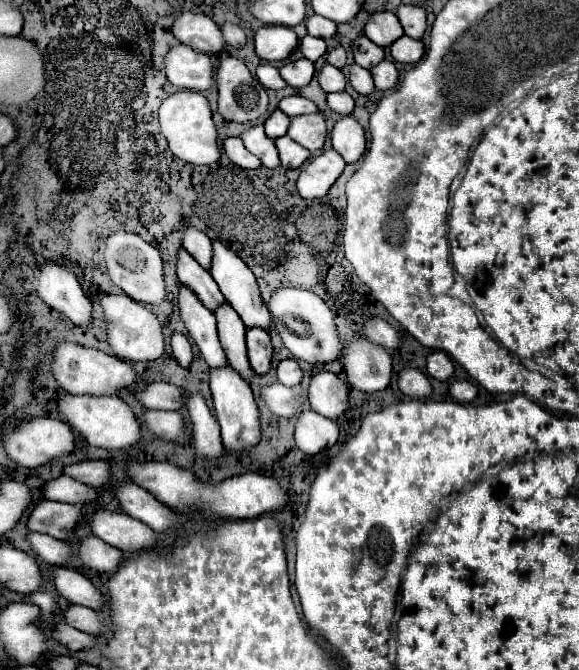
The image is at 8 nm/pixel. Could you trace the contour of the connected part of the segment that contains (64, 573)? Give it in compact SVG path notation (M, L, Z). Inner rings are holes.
M53 566L51 576L53 576L55 590L71 604L81 604L81 606L87 606L93 610L99 610L103 606L99 590L83 574L75 572L71 568Z

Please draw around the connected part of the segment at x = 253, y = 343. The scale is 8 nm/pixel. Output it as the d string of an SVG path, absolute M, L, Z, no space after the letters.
M247 328L245 340L247 340L247 358L251 370L255 374L265 374L269 370L271 356L273 356L269 332L261 328Z

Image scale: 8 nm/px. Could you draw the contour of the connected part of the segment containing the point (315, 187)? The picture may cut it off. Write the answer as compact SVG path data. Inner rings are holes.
M329 148L321 152L303 166L297 180L299 194L307 200L323 198L333 186L333 182L341 176L345 164L347 162L341 158L341 154L337 154L337 150Z

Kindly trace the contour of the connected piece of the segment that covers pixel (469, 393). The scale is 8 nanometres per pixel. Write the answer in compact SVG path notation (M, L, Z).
M455 380L449 384L449 394L453 400L467 404L477 396L477 388L469 380Z

